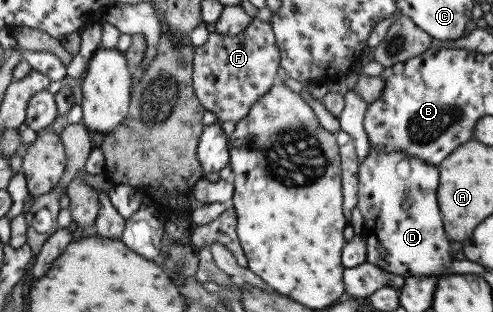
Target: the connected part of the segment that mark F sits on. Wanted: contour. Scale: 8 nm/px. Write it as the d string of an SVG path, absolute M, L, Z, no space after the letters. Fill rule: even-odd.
M254 18L253 22L236 36L224 36L220 32L211 32L209 40L204 46L198 46L192 60L192 84L203 102L207 111L218 115L218 121L232 120L235 124L247 117L252 106L270 91L274 83L278 82L276 74L281 66L280 47L273 30L272 23L264 22L260 18Z

